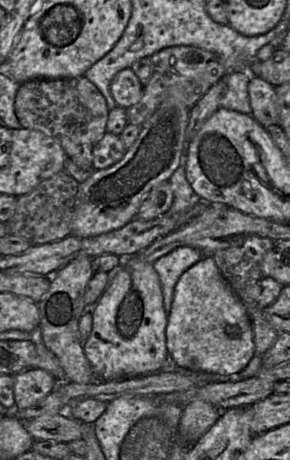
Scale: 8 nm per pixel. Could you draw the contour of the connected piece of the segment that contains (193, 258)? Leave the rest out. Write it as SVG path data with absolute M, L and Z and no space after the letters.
M181 246L153 263L160 279L164 311L167 316L170 314L174 289L180 277L202 258L203 255L200 250L189 246Z

